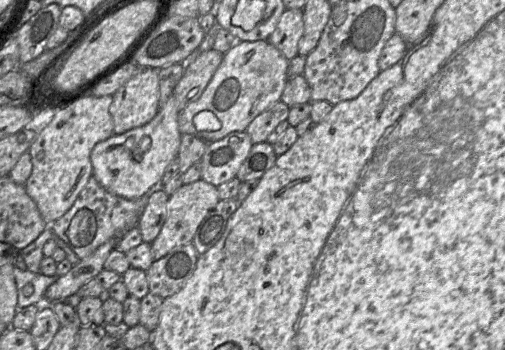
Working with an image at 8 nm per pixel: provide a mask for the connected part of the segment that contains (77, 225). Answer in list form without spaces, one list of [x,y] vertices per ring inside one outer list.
[[[92,175],[72,207],[52,223],[53,234],[63,240],[81,259],[88,257],[105,242],[112,238],[121,239],[138,226],[149,196],[145,194],[137,199],[123,198],[107,191]]]

